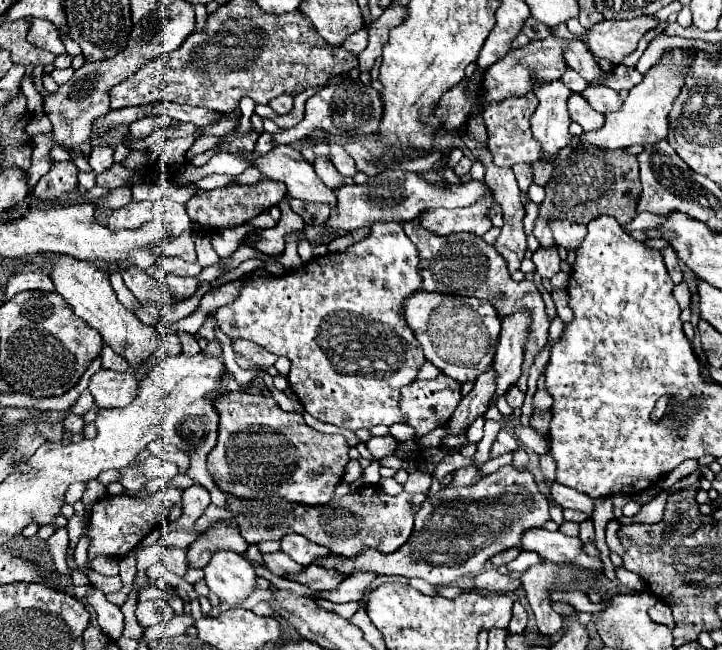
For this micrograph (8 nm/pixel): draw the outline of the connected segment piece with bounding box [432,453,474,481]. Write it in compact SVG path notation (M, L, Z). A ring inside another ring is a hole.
M450 453L450 455L446 455L438 465L436 465L436 469L432 471L432 477L436 477L438 481L442 481L450 471L454 471L454 469L458 469L458 467L466 467L466 465L472 465L472 457L464 457L462 453Z

